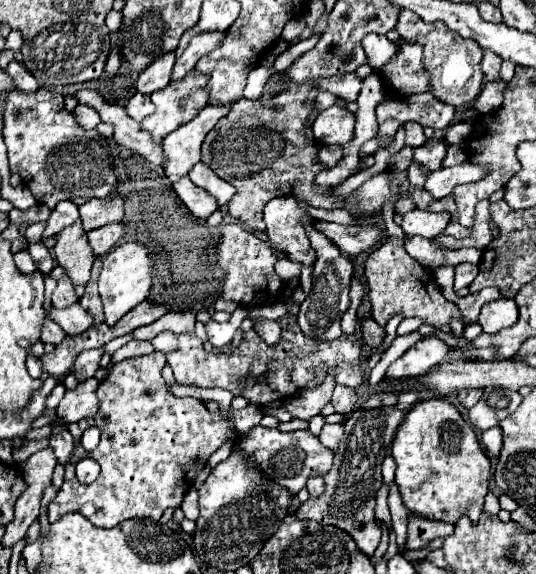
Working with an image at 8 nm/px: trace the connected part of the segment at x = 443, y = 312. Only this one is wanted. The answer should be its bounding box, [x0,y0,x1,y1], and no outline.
[364,202,468,328]

